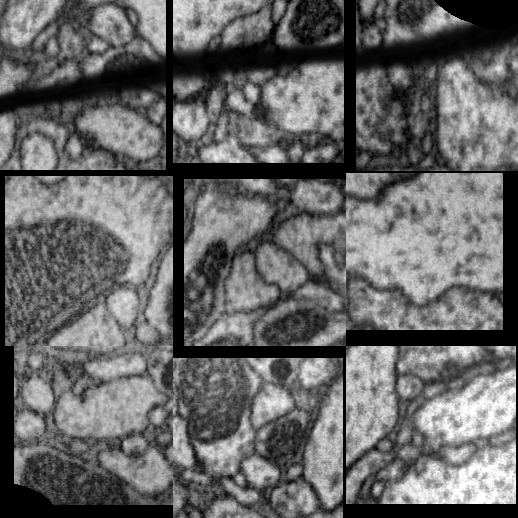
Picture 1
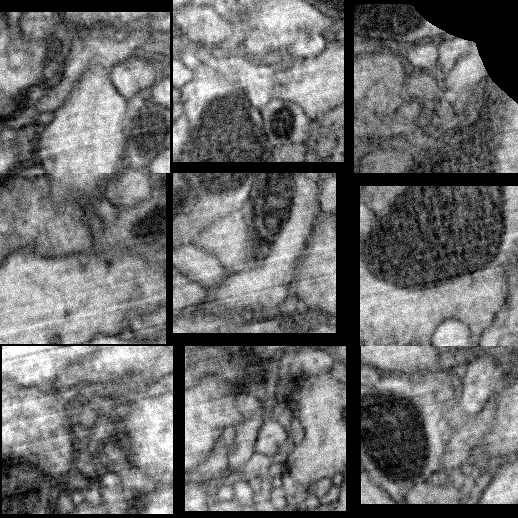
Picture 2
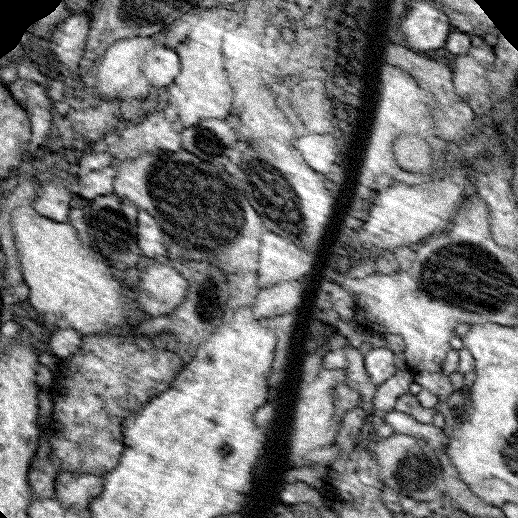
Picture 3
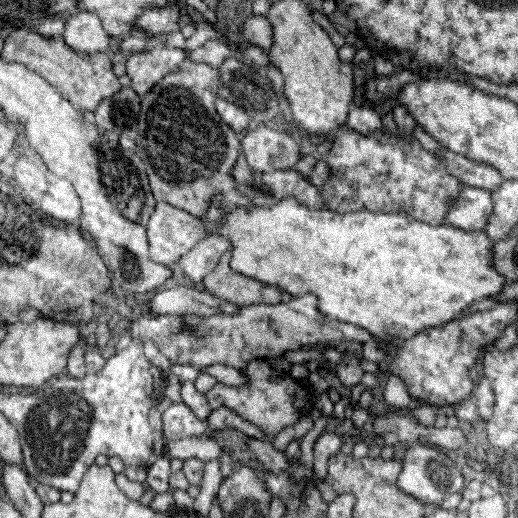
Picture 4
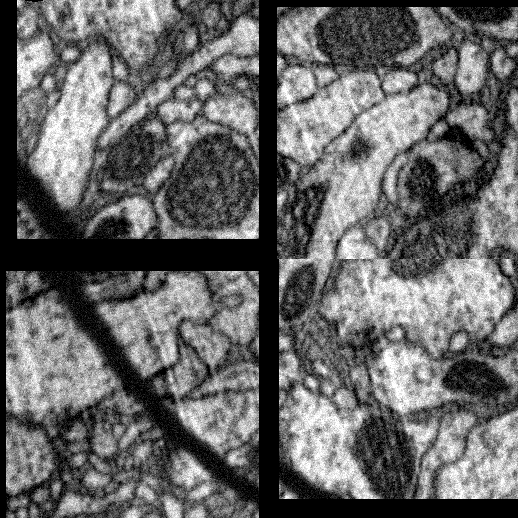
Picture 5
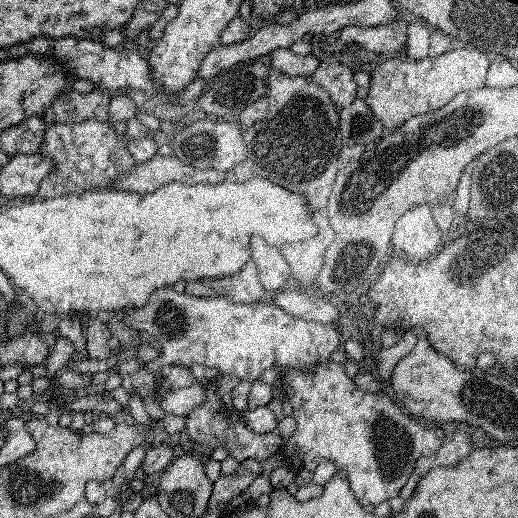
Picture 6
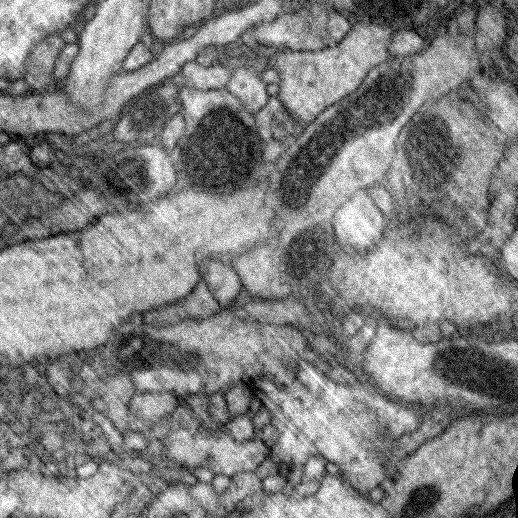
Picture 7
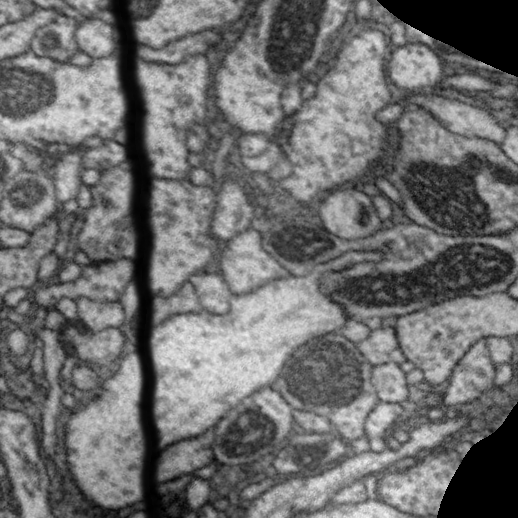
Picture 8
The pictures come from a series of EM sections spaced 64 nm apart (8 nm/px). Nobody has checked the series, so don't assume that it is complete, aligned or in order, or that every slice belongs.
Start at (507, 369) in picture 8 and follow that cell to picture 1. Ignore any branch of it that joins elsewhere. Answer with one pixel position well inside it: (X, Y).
(135, 443)

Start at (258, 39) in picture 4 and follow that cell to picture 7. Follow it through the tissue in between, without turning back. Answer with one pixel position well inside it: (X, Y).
(140, 56)

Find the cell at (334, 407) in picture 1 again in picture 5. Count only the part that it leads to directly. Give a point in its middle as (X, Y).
(59, 167)

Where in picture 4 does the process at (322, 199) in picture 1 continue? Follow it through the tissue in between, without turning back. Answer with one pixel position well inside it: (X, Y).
(187, 301)

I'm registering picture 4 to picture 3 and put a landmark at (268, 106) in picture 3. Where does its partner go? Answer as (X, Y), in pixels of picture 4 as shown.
(54, 138)

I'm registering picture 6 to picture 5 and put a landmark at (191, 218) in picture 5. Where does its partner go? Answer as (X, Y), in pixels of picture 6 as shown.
(269, 166)

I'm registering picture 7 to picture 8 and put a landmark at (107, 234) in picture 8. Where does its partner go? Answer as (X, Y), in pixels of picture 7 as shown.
(185, 437)

